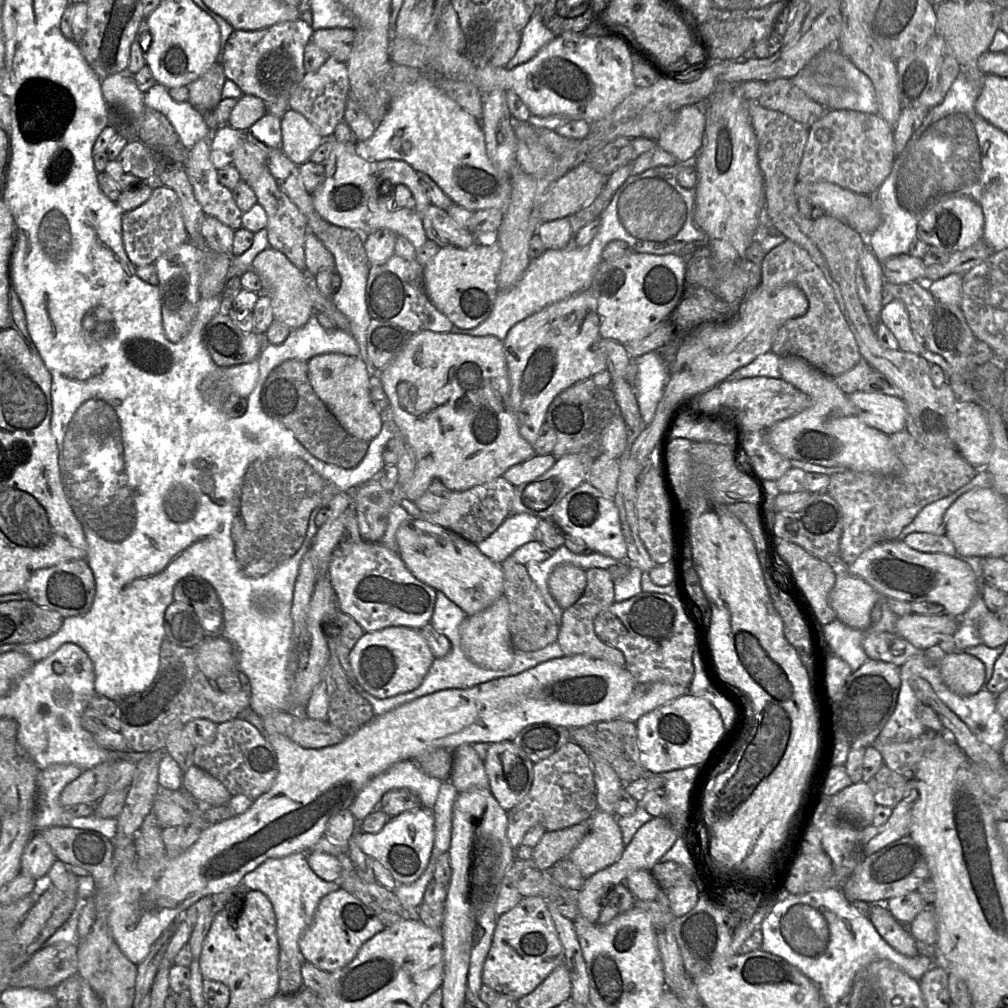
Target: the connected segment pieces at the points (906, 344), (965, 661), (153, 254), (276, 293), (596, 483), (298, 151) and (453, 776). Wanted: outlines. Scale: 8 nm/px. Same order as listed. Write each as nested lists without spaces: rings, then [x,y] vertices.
[[[893,299],[883,306],[880,323],[885,324],[893,333],[900,350],[920,355],[926,347],[913,332],[907,310],[901,301]]]
[[[967,653],[945,654],[940,661],[939,669],[945,685],[958,695],[976,694],[984,686],[983,662]]]
[[[157,186],[142,205],[122,215],[122,238],[130,261],[136,266],[154,264],[165,252],[189,241],[177,194],[166,186]]]
[[[272,247],[255,257],[252,269],[262,281],[263,293],[271,298],[274,320],[283,322],[292,330],[303,327],[314,314],[312,303],[306,291],[307,280],[311,275],[299,270],[283,253]]]
[[[601,454],[593,461],[587,482],[604,496],[614,499],[619,474],[620,467],[618,459]]]
[[[289,109],[281,118],[282,151],[296,165],[310,156],[325,141],[316,128],[300,113]]]
[[[463,744],[454,750],[449,779],[458,792],[489,789],[483,760],[472,744]]]

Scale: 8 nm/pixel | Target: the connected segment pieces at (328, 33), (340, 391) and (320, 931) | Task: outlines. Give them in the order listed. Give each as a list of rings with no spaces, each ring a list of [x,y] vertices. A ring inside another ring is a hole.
[[[354,28],[320,29],[313,32],[310,41],[326,51],[330,57],[346,63],[353,49],[355,37]]]
[[[339,353],[319,354],[307,361],[310,384],[335,416],[342,428],[351,436],[371,441],[381,430],[383,414],[373,405],[369,393],[369,370],[359,356]]]
[[[343,888],[324,896],[314,917],[300,938],[300,950],[306,961],[319,969],[333,973],[348,965],[362,945],[385,925],[376,912]]]

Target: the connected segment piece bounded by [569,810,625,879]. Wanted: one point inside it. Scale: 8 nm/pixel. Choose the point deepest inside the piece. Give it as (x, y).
(602, 846)

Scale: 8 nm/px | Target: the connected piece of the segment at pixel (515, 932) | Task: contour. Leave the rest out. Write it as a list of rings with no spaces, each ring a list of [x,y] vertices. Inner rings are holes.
[[[539,896],[523,897],[514,908],[497,918],[491,947],[483,965],[482,982],[498,993],[518,1000],[531,993],[563,962],[563,946],[547,901]]]

